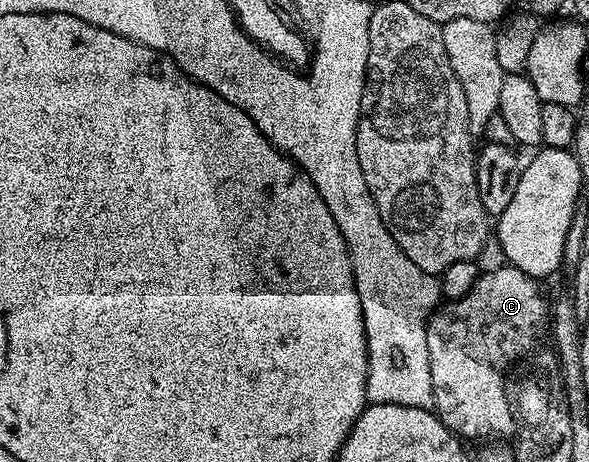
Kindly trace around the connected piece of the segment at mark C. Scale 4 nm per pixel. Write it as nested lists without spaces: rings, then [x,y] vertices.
[[[501,266],[495,271],[483,270],[467,295],[439,306],[426,322],[434,398],[432,410],[449,431],[466,441],[494,439],[497,435],[506,435],[510,430],[515,430],[516,415],[507,392],[506,395],[502,392],[498,366],[524,358],[538,343],[538,327],[545,328],[548,323],[548,299],[546,301],[538,288],[539,280],[515,267]]]

